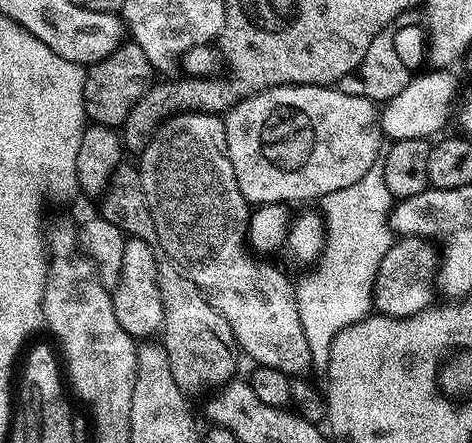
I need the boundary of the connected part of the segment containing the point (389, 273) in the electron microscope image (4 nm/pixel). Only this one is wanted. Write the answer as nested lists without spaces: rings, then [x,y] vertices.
[[[404,237],[402,239],[396,240],[389,247],[389,251],[385,251],[385,259],[381,259],[381,267],[377,267],[377,279],[375,280],[375,286],[373,287],[373,309],[376,314],[385,316],[385,317],[412,317],[417,315],[425,308],[428,308],[432,304],[431,301],[431,289],[433,293],[433,286],[435,285],[435,274],[437,272],[436,266],[433,264],[435,257],[434,246],[424,238],[421,237]]]

